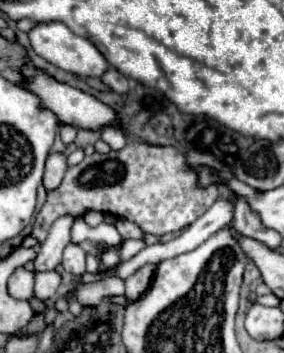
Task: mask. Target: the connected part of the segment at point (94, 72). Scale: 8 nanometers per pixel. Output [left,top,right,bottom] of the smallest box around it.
[28,23,108,77]

